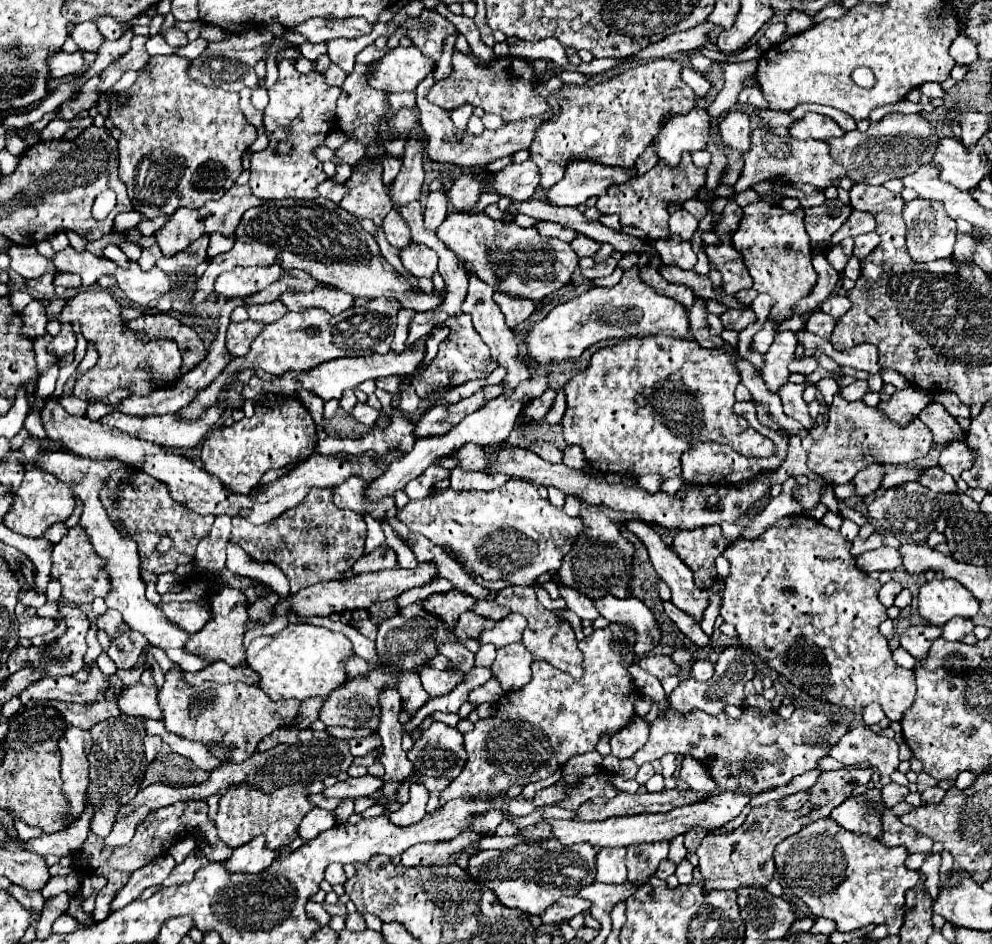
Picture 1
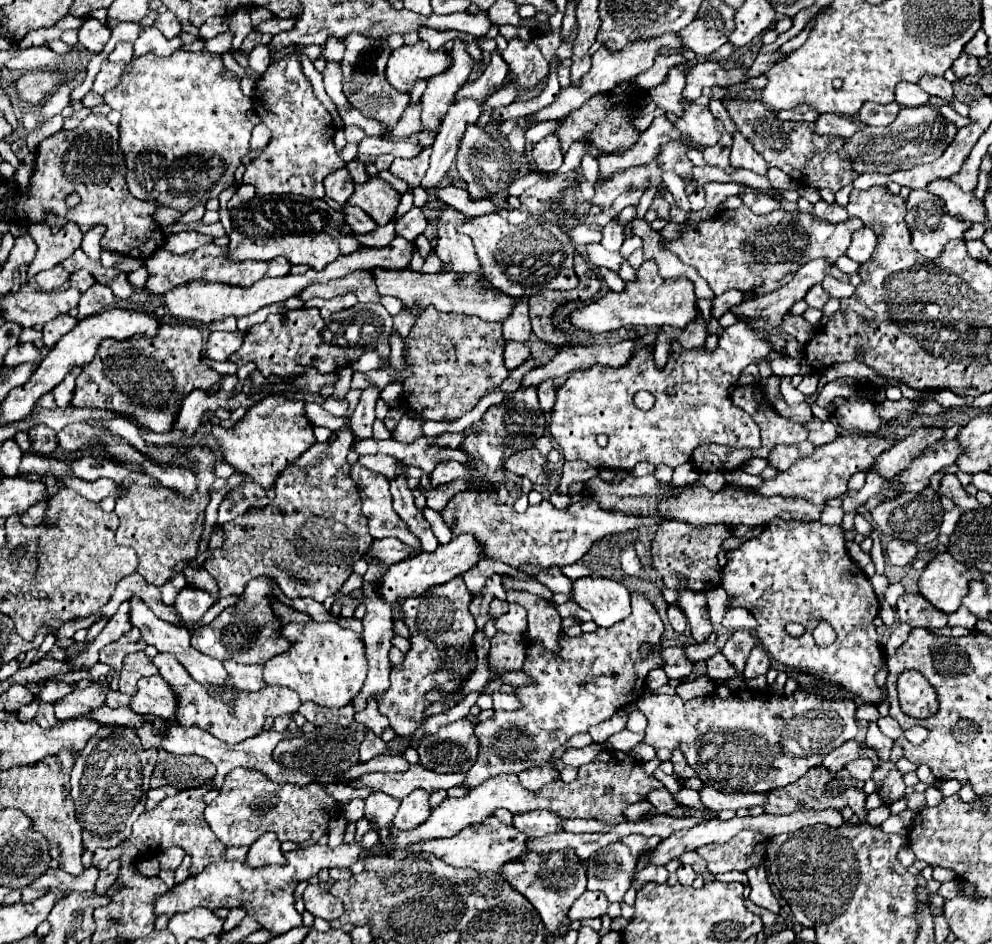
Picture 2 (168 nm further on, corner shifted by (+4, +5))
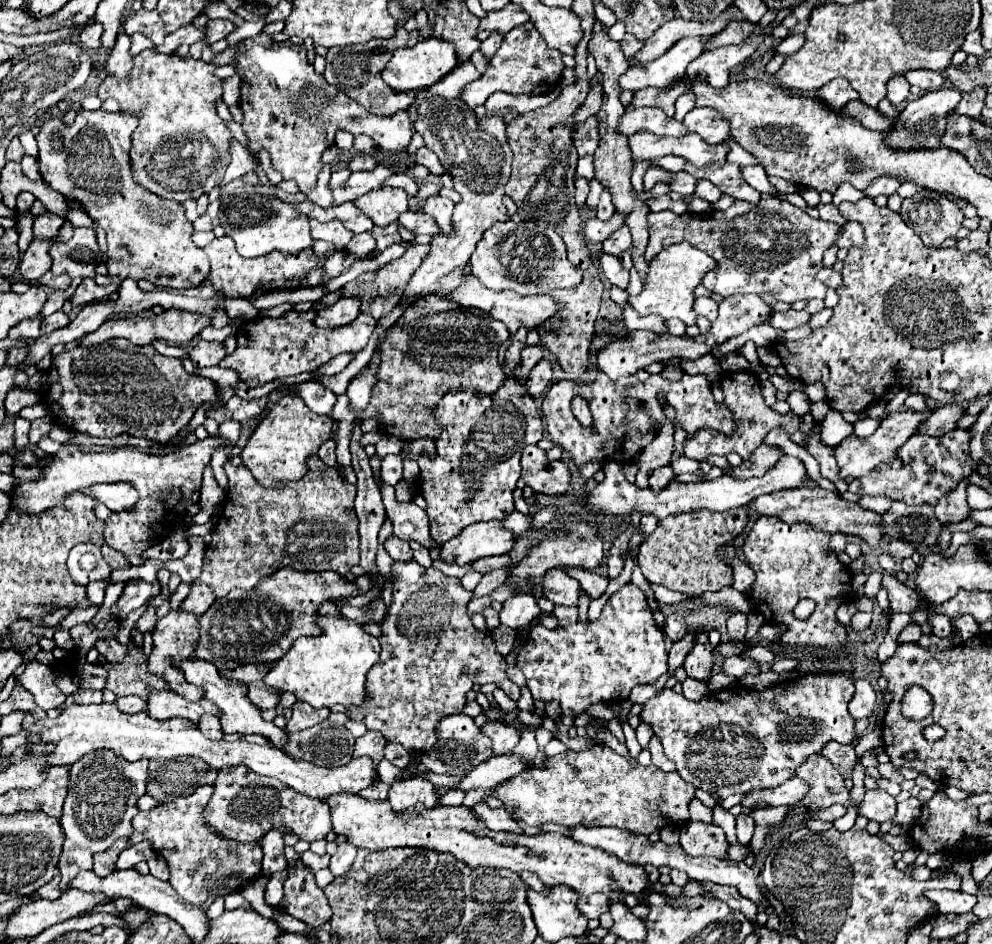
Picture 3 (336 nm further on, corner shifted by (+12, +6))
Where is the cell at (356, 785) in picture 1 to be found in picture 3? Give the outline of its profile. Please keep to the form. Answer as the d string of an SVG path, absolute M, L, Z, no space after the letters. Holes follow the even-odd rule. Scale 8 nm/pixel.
M511 753L511 755L497 755L491 757L487 763L481 763L475 767L459 785L459 789L495 789L499 783L519 775L523 769L527 769L529 763L523 761L523 757Z

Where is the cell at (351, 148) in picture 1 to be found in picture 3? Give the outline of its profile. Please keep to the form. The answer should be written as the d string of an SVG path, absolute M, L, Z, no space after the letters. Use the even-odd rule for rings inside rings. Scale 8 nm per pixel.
M421 147L419 151L417 151L417 163L421 163L421 165L425 165L433 175L441 175L445 169L443 169L443 165L439 163L439 159L437 159L437 155L433 153L433 151L429 151L429 149L425 149L425 147Z

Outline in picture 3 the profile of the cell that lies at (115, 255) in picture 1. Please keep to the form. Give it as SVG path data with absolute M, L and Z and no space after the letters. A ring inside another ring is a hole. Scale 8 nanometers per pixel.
M69 209L69 211L65 211L63 219L69 221L71 225L89 225L89 227L93 227L93 221L89 219L89 215L83 209Z

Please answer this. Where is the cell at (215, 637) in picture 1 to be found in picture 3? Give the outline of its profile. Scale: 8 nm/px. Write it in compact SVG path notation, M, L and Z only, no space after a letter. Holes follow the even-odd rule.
M283 567L275 575L261 579L251 591L231 591L227 597L217 599L207 613L199 617L201 637L195 655L197 659L213 663L219 671L245 663L275 663L289 651L295 639L303 635L321 635L317 619L323 603L329 601L337 605L341 599L357 595L359 587L335 571L313 573Z

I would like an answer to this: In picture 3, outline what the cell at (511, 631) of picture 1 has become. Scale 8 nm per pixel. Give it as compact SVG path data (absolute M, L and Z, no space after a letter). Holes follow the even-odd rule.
M515 595L513 599L503 603L501 623L511 627L511 629L519 629L521 625L531 623L539 615L541 615L541 609L539 609L535 597L531 597L531 595Z

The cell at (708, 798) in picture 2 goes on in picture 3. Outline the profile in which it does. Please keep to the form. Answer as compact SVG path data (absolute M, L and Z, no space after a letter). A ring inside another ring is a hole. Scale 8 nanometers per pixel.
M789 779L785 781L781 787L777 789L759 789L753 791L751 795L745 797L745 801L741 805L745 807L753 807L757 801L765 801L769 805L795 805L797 801L801 801L805 795L809 793L809 785L803 779Z

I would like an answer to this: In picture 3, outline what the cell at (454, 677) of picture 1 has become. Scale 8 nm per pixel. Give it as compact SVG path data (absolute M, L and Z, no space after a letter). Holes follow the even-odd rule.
M321 617L319 625L323 635L297 639L289 653L273 663L271 671L265 675L265 683L295 693L297 699L307 701L315 709L335 703L345 707L361 705L365 699L365 675L379 659L379 641L365 633L359 623L345 617Z

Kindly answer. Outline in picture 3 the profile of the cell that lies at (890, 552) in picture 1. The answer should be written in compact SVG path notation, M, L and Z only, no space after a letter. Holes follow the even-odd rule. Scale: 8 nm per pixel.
M893 539L889 543L889 555L895 557L895 559L905 559L905 557L911 557L915 553L915 547L907 541L899 541L899 539Z

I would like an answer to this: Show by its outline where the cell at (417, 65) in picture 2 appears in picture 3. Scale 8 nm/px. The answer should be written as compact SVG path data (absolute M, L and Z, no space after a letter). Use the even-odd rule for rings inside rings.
M433 37L433 39L419 41L415 47L405 47L405 49L395 51L393 59L387 63L387 67L383 71L383 79L395 91L411 91L411 89L417 91L417 89L435 85L439 79L443 79L447 73L451 73L455 67L459 67L459 61L457 61L453 43Z

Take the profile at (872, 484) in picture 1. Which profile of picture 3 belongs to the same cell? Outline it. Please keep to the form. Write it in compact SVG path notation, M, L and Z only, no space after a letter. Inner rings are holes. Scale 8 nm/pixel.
M949 403L949 405L943 405L943 407L935 409L933 415L921 425L919 433L939 437L939 435L945 435L945 433L953 431L957 427L957 421L965 415L965 409L967 409L965 405L957 405L957 403Z

